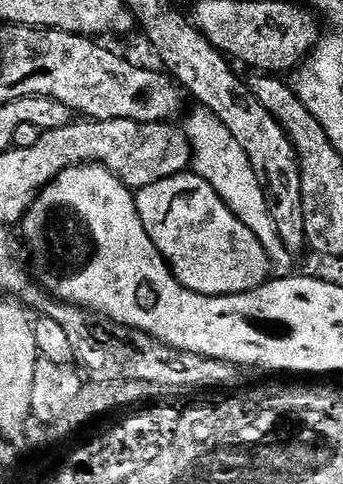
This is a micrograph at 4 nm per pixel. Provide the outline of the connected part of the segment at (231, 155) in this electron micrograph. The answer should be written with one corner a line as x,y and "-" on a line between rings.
195,111
199,112
193,113
185,125
187,140
191,143
194,173
205,178
238,220
245,224
247,229
253,231
271,263
270,277
274,280
283,280
294,275
294,255
288,251
277,234
276,224
268,208
267,196
245,150
238,145
237,138
233,138
233,134
225,130
225,126
212,112

